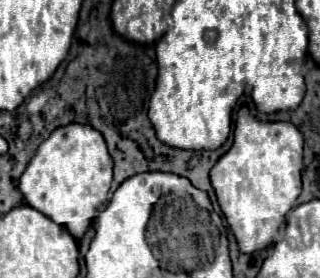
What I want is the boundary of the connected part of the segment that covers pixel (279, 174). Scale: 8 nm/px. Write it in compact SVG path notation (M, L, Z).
M243 105L235 119L233 145L213 165L211 185L219 207L235 233L241 253L255 253L273 243L277 225L301 193L303 137L293 123L259 121Z

